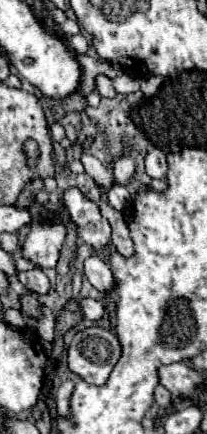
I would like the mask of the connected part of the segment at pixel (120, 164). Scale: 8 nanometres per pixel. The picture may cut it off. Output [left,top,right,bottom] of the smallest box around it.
[114,153,136,183]

